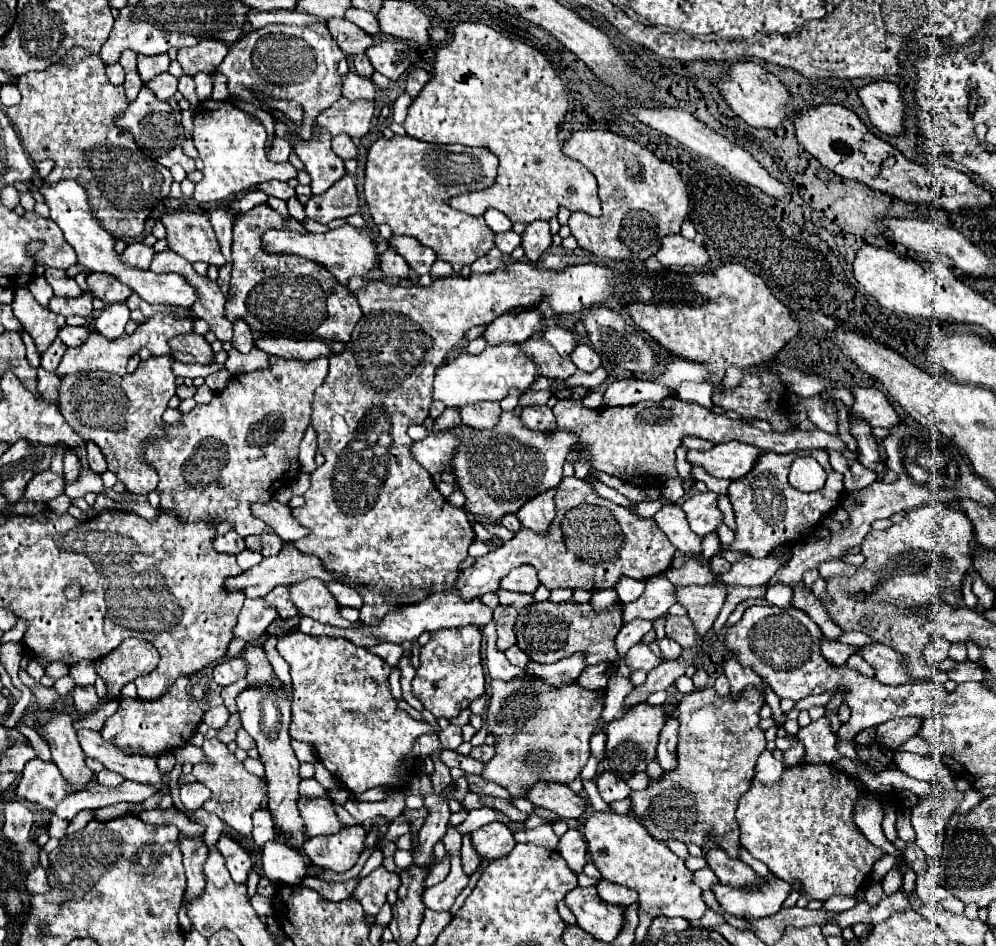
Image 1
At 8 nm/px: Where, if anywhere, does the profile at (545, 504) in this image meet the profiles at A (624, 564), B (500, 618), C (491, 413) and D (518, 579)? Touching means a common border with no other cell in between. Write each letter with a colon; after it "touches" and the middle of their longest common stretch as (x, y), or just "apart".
A: touches (552, 519)
B: apart
C: apart
D: apart

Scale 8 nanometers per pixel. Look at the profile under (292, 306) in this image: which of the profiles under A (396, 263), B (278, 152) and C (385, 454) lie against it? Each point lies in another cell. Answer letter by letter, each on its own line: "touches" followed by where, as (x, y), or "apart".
A: apart
B: apart
C: touches (359, 318)

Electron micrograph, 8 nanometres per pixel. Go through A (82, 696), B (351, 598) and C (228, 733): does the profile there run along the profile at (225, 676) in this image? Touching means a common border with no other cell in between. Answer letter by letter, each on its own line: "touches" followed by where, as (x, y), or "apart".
A: apart
B: apart
C: apart

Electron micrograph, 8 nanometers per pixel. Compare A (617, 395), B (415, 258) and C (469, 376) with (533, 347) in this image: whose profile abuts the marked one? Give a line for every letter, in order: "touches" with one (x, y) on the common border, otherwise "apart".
A: apart
B: apart
C: touches (529, 358)

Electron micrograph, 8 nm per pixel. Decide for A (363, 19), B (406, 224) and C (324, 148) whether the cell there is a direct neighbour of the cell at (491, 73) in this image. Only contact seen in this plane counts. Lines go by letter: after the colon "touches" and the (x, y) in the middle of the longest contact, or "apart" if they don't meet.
A: apart
B: touches (467, 192)
C: apart

